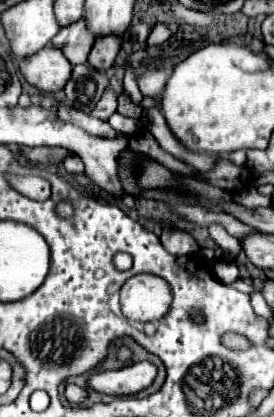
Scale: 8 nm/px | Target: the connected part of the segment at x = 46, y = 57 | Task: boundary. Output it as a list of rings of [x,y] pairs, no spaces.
[[[52,43],[20,61],[20,73],[24,79],[44,93],[56,93],[64,89],[70,79],[70,71],[70,61]]]

